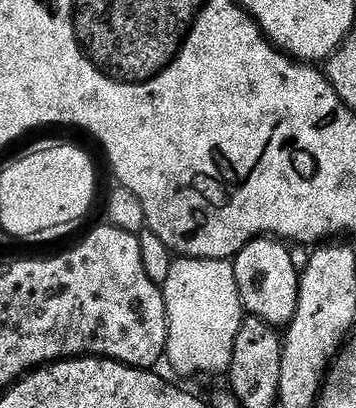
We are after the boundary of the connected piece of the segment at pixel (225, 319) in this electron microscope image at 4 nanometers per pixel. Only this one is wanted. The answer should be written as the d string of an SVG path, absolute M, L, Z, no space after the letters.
M175 259L168 282L161 286L162 297L166 303L168 318L168 342L165 359L182 376L210 376L213 372L229 373L232 350L236 346L236 334L244 319L242 299L236 286L236 274L230 260L192 260Z

